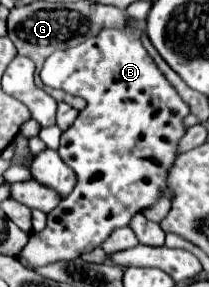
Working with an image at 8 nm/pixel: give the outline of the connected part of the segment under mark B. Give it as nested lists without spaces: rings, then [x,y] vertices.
[[[131,21],[131,27],[123,31],[101,31],[97,37],[91,37],[79,47],[51,53],[41,69],[41,79],[45,85],[83,97],[87,101],[87,107],[61,135],[59,145],[61,159],[77,173],[77,185],[47,215],[47,227],[39,233],[29,233],[29,243],[17,255],[17,259],[25,261],[33,269],[57,261],[71,261],[83,253],[93,251],[103,243],[103,239],[107,239],[113,229],[125,227],[135,213],[153,205],[161,193],[167,193],[167,197],[171,199],[171,191],[167,191],[165,183],[167,167],[171,167],[171,163],[175,161],[175,143],[185,131],[185,125],[181,121],[189,111],[183,99],[179,99],[177,91],[167,83],[167,79],[163,79],[163,73],[157,69],[157,65],[141,45],[141,29],[143,27],[137,21]]]

